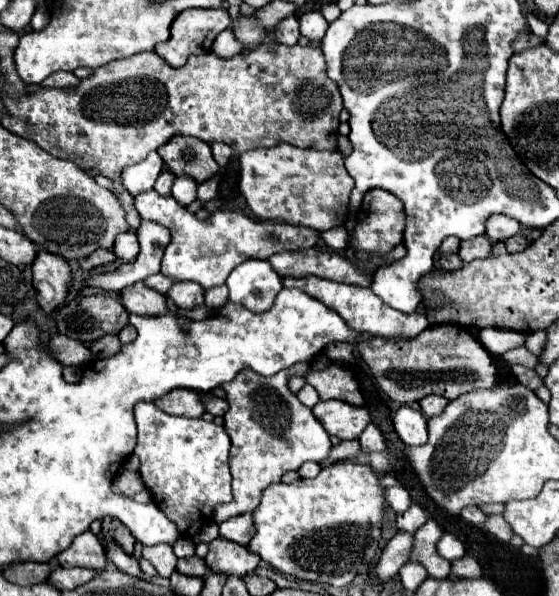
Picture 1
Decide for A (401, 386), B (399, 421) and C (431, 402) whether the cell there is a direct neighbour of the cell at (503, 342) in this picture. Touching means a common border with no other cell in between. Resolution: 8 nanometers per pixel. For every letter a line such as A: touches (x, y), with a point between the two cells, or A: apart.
A: touches (485, 347)
B: apart
C: apart

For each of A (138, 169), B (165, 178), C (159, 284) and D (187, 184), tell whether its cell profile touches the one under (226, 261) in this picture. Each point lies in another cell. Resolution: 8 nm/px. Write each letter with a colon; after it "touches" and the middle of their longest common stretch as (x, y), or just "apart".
A: touches (143, 192)
B: touches (160, 193)
C: touches (167, 277)
D: touches (177, 201)

